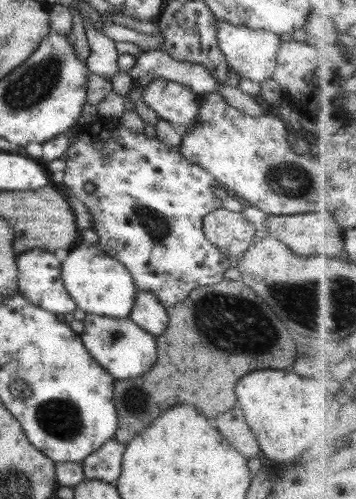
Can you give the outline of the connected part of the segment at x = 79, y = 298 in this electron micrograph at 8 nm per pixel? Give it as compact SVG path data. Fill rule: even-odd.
M80 244L76 250L69 250L66 260L60 264L62 285L68 297L74 301L75 308L85 314L112 319L128 318L137 290L134 282L122 264L94 249L95 244Z

